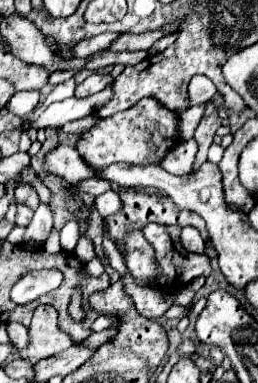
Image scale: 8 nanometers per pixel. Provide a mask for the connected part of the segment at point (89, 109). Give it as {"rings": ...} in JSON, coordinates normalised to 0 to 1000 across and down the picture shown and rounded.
{"rings":[[[415,225],[415,235],[391,235],[384,245],[337,251],[337,256],[267,256],[244,266],[213,266],[198,272],[143,313],[120,313],[128,334],[236,334],[260,319],[329,308],[376,287],[391,287],[415,266],[430,266],[438,256],[438,230]]]}

